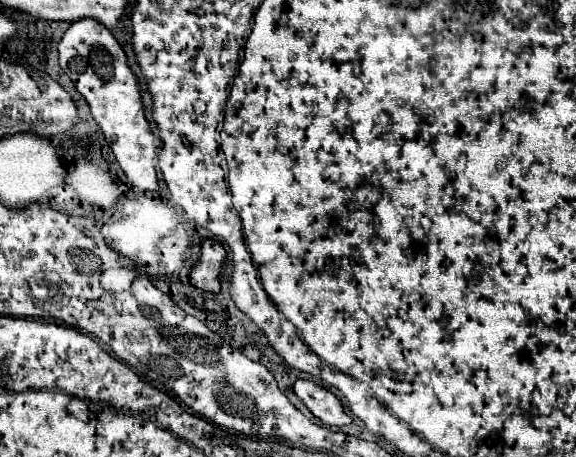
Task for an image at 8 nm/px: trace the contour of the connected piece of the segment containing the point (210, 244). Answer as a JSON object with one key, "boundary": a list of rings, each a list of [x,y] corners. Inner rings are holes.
{"boundary":[[[204,239],[202,257],[196,263],[194,271],[190,273],[192,285],[208,293],[220,293],[220,271],[224,267],[224,261],[226,261],[226,249],[214,239]]]}

